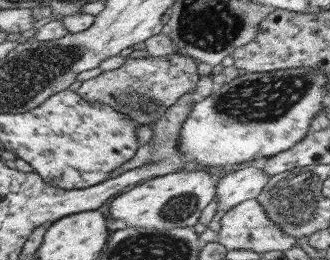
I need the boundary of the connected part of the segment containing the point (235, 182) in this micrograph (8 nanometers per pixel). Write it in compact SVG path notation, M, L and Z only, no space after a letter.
M249 166L217 179L213 196L216 198L216 210L207 223L207 228L217 232L220 228L220 217L233 206L245 200L256 199L269 178L269 174L261 169Z

